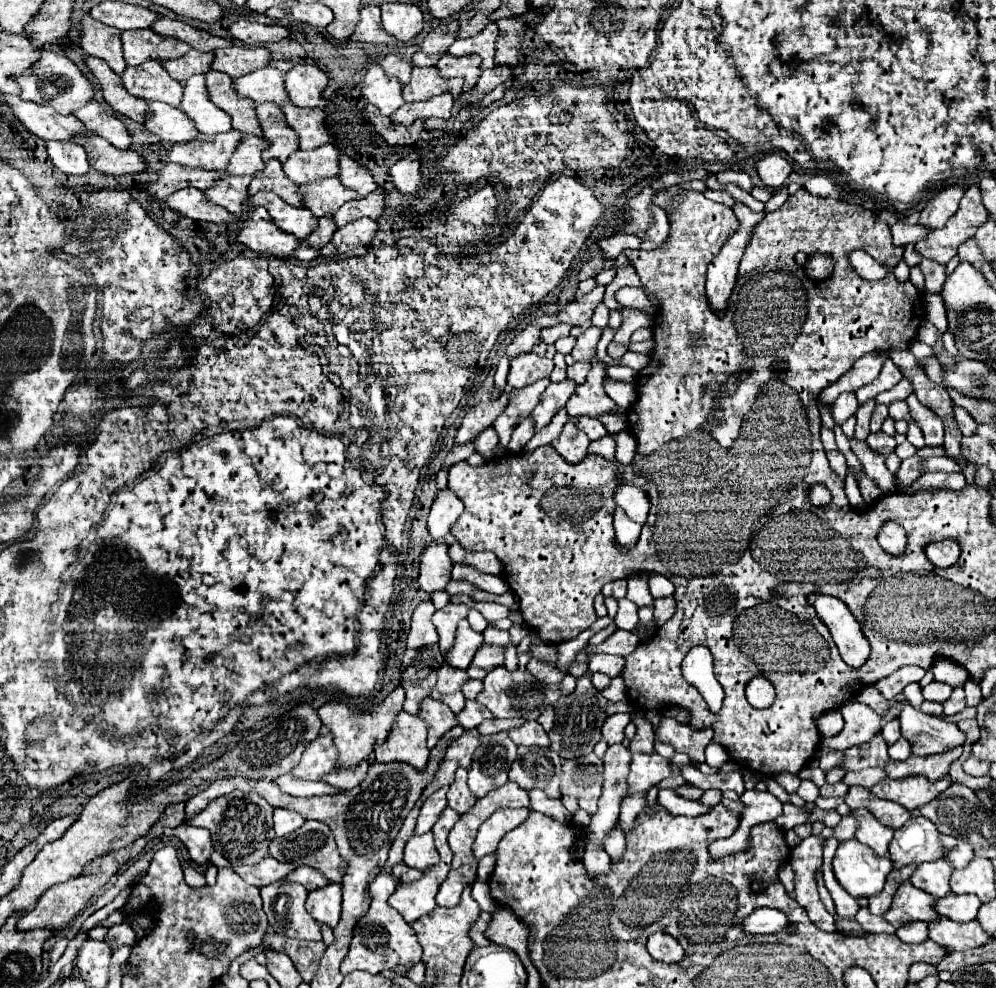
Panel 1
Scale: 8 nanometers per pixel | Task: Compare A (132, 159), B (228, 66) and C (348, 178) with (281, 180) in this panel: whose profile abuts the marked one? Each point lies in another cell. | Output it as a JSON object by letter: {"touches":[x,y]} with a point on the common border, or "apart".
{"A":"apart","B":"apart","C":"apart"}

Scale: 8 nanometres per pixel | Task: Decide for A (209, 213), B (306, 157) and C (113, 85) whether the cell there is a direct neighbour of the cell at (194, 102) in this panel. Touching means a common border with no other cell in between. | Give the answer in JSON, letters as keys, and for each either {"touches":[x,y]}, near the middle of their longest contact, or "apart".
{"A":"apart","B":"apart","C":"apart"}

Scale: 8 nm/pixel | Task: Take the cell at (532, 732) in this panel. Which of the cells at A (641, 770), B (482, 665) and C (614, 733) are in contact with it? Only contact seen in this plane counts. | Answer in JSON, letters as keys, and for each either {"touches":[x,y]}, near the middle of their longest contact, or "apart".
{"A":"apart","B":"apart","C":"apart"}

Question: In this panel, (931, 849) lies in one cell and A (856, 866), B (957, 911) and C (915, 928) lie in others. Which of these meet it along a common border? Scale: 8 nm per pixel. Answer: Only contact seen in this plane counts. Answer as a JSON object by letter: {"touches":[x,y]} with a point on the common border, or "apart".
{"A":{"touches":[890,860]},"B":"apart","C":"apart"}

